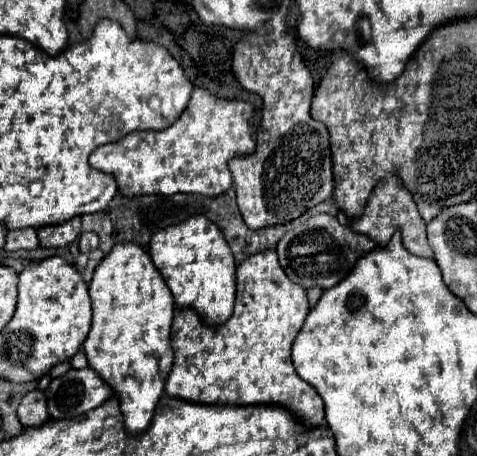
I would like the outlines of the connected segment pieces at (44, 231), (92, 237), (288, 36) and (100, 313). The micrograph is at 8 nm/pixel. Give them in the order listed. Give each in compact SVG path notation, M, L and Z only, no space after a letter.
M76 216L76 218L70 218L66 222L62 222L62 224L38 228L40 246L46 246L46 248L62 248L62 246L68 246L80 234L80 222L82 222L82 218Z
M82 232L78 246L80 246L82 254L90 254L92 250L98 248L98 236L94 232Z
M296 12L290 14L290 22L266 22L258 30L246 32L234 48L232 70L238 82L262 98L262 124L258 130L262 146L256 146L256 152L240 162L234 162L234 158L230 162L238 208L252 230L294 220L334 192L330 134L310 114L314 82L296 50L294 20Z
M118 242L96 266L90 298L92 328L84 342L86 358L90 368L120 396L126 430L138 434L150 424L174 362L170 344L170 324L174 318L172 292L140 244Z

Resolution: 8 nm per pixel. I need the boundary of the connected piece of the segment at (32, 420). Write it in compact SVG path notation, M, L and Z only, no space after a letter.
M32 390L22 398L18 406L18 418L24 426L40 426L48 420L46 398L42 390Z

